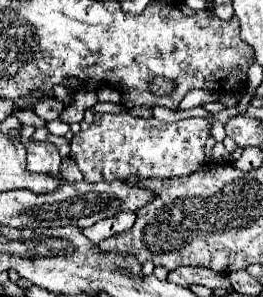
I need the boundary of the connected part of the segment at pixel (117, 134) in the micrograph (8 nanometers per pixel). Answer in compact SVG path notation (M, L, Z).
M94 114L94 122L88 130L80 130L70 140L70 158L76 162L78 170L84 174L86 182L116 180L116 178L176 178L188 176L204 164L204 144L210 138L210 122L206 118L186 118L180 122L164 124L150 118L136 118L132 114Z

